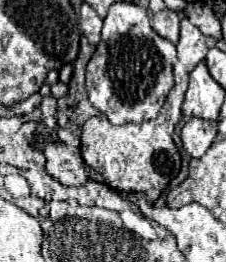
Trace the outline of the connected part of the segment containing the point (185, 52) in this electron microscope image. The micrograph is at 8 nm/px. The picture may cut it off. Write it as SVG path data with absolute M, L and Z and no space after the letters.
M182 19L180 27L180 41L177 45L178 60L173 66L174 86L170 90L159 116L152 121L144 121L142 125L126 123L126 125L110 125L110 121L100 115L92 117L82 127L82 159L88 167L96 171L102 181L122 193L144 193L146 201L152 205L166 185L178 175L180 171L180 153L172 141L175 126L181 120L182 103L188 88L188 71L198 65L208 53L206 37L202 31L192 25L188 19Z

